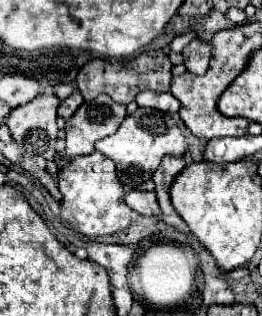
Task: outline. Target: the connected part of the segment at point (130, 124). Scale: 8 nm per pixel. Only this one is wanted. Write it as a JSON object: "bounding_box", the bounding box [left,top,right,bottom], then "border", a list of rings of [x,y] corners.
{"bounding_box":[96,107,186,187],"border":[[[138,107],[136,113],[126,115],[126,119],[122,121],[122,127],[114,135],[98,141],[96,149],[104,157],[114,161],[116,175],[124,185],[138,187],[140,183],[144,183],[152,177],[152,173],[158,169],[160,159],[164,155],[168,155],[168,153],[182,155],[186,151],[186,137],[182,135],[182,131],[178,129],[178,125],[172,121],[170,115],[156,111],[156,109]]]}

